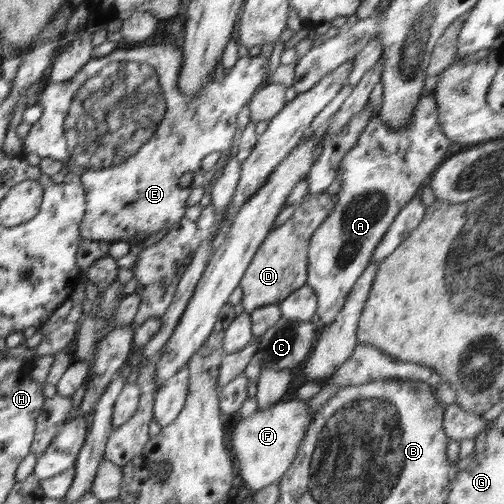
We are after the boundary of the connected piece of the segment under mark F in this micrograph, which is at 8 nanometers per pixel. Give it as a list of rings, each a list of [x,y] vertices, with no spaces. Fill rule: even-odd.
[[[292,399],[280,401],[265,410],[257,410],[250,417],[231,420],[227,430],[230,454],[236,454],[236,474],[253,491],[278,482],[297,455],[300,443],[312,422],[309,402]]]

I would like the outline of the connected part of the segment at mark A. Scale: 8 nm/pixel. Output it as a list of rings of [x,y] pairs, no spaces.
[[[424,91],[420,96],[416,109],[412,109],[412,119],[404,129],[388,129],[380,116],[375,115],[356,146],[341,160],[339,168],[342,169],[338,174],[342,177],[342,186],[334,196],[334,209],[308,243],[307,284],[316,294],[319,329],[334,322],[396,215],[421,192],[446,159],[452,140],[440,130],[436,93]]]

